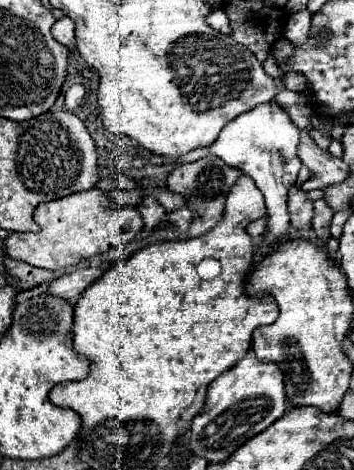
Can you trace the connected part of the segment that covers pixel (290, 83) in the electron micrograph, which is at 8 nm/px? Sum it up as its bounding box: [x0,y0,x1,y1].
[284,71,306,91]

